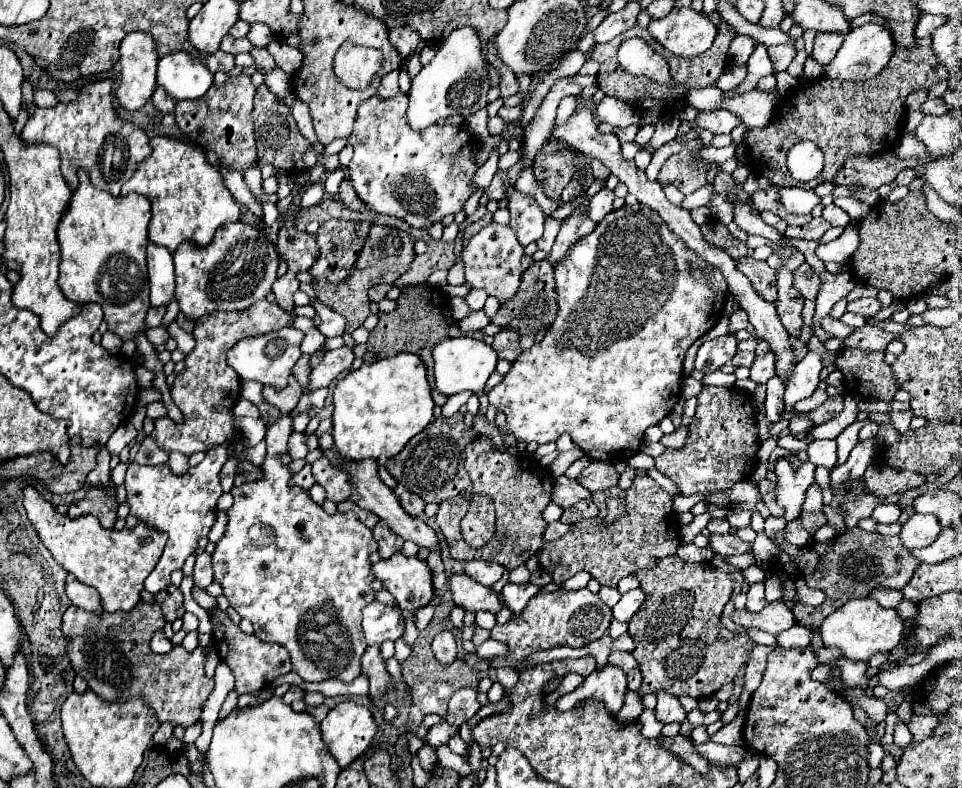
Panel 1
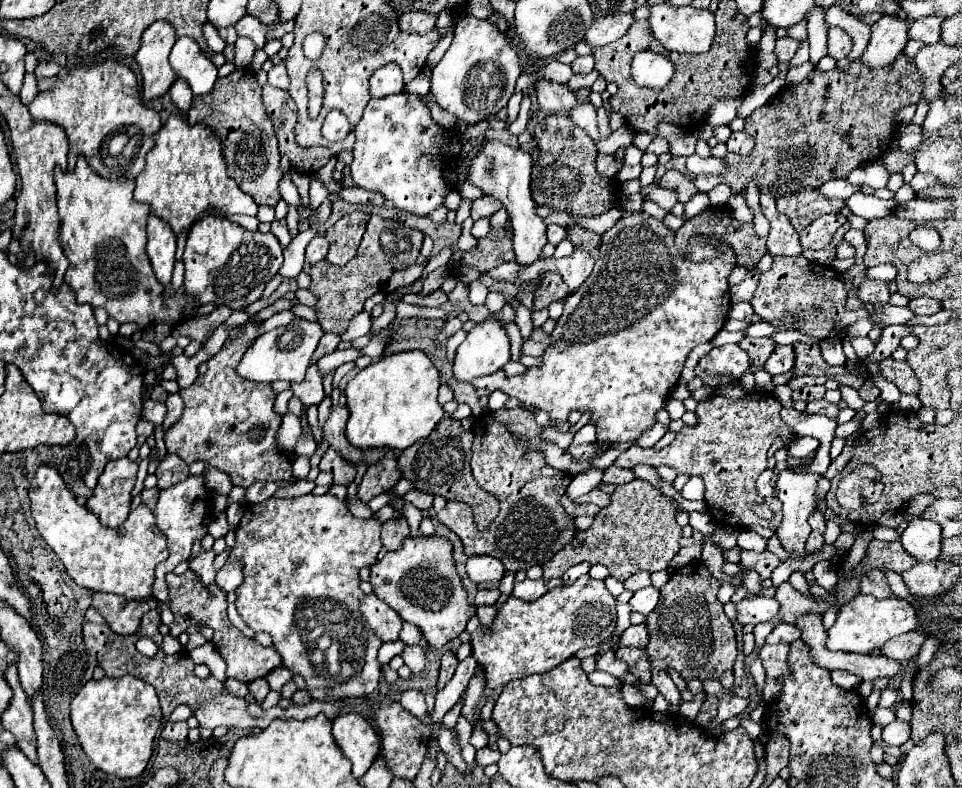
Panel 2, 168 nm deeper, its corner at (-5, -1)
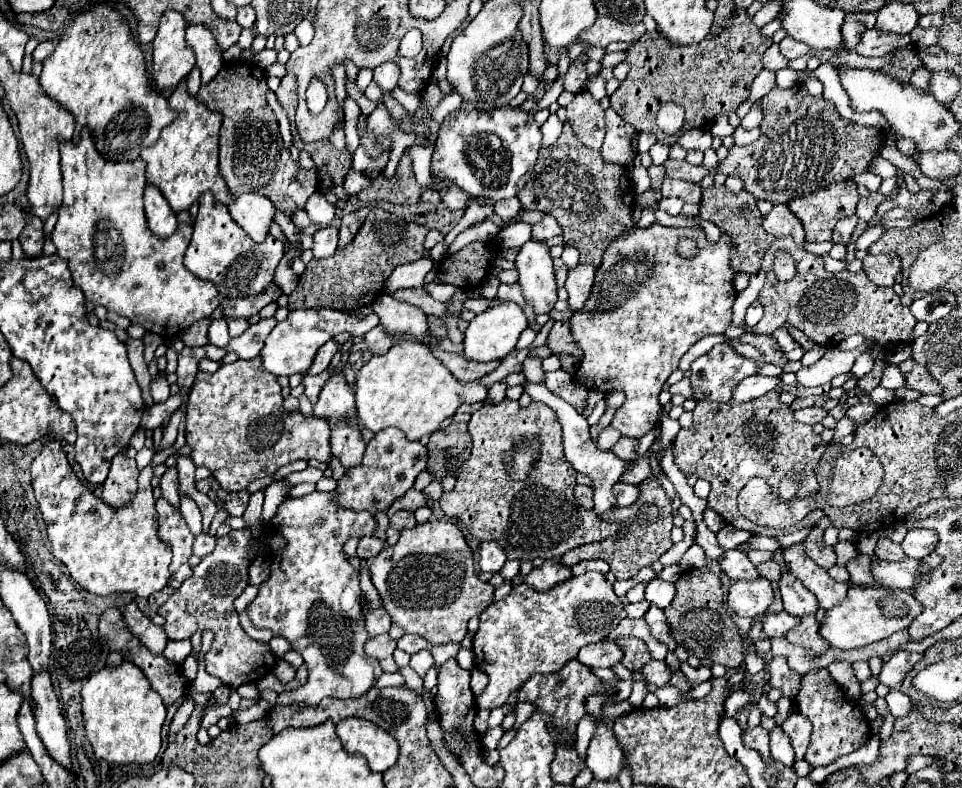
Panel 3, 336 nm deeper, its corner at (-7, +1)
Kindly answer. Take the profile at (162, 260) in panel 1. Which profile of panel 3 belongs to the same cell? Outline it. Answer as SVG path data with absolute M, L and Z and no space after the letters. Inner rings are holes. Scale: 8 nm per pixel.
M146 186L144 210L146 210L148 228L152 230L154 236L168 238L176 232L176 228L178 228L176 214L168 206L168 202L164 202L164 196L154 186Z

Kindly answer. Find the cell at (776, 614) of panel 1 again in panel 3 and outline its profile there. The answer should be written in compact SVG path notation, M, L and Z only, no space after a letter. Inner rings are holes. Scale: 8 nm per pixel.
M766 578L754 582L732 582L728 592L728 608L738 616L756 618L774 602L774 592Z

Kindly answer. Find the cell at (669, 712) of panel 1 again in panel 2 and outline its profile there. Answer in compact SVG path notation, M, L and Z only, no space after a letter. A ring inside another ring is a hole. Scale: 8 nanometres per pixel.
M652 672L652 684L658 688L658 692L670 702L670 704L680 704L680 692L672 678L666 672Z

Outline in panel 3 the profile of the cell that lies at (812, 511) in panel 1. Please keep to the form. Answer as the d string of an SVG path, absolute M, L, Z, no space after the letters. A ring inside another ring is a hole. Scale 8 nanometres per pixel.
M814 526L814 528L810 530L810 534L806 536L804 542L806 542L806 554L808 554L818 566L822 566L822 568L828 570L830 566L836 564L836 554L834 554L834 550L832 550L830 546L824 544L822 534L824 534L824 530L818 528L818 526Z

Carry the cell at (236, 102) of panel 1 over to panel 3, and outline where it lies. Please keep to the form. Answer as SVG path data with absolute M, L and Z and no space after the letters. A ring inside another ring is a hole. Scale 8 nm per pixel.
M234 60L234 62L228 62L208 86L200 88L200 92L196 94L196 100L202 102L206 108L222 114L220 174L226 180L230 192L234 196L244 194L244 192L264 194L266 198L272 200L276 210L282 210L290 216L294 210L304 208L306 200L316 192L318 180L316 180L316 174L312 170L302 170L302 184L298 184L298 168L292 162L290 152L284 150L284 144L282 144L282 138L280 138L280 132L278 132L278 122L276 122L276 116L274 116L272 108L268 106L266 92L268 92L268 86L266 86L264 70L260 70L254 62Z

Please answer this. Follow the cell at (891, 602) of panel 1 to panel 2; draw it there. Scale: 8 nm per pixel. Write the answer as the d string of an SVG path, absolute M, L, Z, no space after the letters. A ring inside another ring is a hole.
M880 570L862 574L862 578L860 578L860 592L862 594L872 594L876 598L890 598L892 596L890 586L886 582L886 576Z

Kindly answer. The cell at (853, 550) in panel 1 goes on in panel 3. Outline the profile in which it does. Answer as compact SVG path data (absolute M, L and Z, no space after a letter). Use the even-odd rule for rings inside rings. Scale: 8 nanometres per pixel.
M882 536L878 538L878 544L876 544L876 556L880 560L888 560L888 562L898 562L898 560L904 560L906 554L902 552L900 544L894 544L890 538Z

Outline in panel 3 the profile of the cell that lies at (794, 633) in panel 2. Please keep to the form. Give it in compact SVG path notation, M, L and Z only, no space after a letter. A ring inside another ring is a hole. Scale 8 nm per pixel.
M786 612L780 614L770 614L764 618L764 626L766 626L766 636L768 638L784 638L794 626L798 626L800 620L792 618Z

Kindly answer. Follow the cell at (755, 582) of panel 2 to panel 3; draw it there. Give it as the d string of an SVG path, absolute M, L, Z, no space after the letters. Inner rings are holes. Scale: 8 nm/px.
M726 550L720 558L720 568L726 576L730 576L732 580L758 580L760 574L756 570L756 566L748 560L748 556L744 552L738 552L738 550Z

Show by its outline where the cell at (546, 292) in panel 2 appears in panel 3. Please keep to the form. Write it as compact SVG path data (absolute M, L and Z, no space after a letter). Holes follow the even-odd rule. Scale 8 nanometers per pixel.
M556 258L556 260L554 260L554 274L556 274L556 286L562 288L564 282L566 282L566 274L568 274L568 268L566 268L566 264L562 262L562 258Z

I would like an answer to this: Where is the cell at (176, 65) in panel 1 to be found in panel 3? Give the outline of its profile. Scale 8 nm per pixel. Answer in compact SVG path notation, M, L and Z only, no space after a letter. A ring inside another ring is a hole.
M200 24L188 26L186 30L186 46L196 54L196 66L202 72L202 86L206 86L222 68L222 52L212 36L212 32Z

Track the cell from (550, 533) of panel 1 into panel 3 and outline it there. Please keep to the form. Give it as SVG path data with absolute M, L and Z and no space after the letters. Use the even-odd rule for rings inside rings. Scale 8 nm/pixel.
M524 380L522 388L524 388L524 392L530 394L532 400L540 400L540 402L548 404L548 406L556 412L556 416L558 416L558 420L560 420L560 424L562 424L562 438L564 438L564 456L566 456L566 460L576 468L576 472L582 472L582 474L590 476L590 480L594 482L594 508L592 508L592 510L594 510L596 514L602 514L602 512L614 508L612 486L620 480L620 474L624 472L624 468L626 468L628 462L626 462L626 460L620 460L620 458L614 456L612 452L602 452L602 450L596 448L596 442L590 438L586 418L584 418L582 414L578 414L572 404L568 404L568 402L564 402L560 396L552 394L546 386L542 386L542 384L532 384L530 380Z

